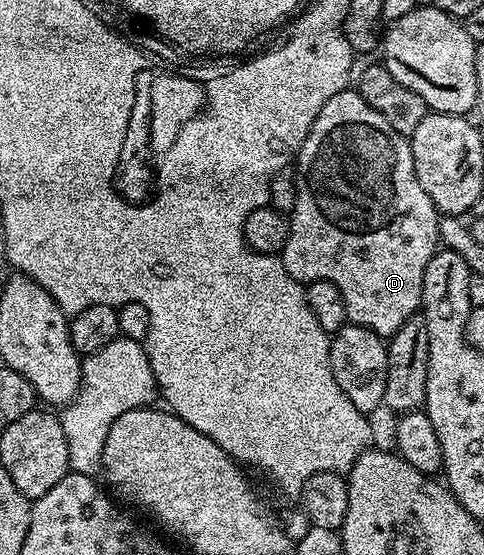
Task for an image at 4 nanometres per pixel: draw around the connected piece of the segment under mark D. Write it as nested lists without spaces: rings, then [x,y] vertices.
[[[346,90],[335,94],[327,102],[327,106],[323,106],[323,110],[319,110],[319,118],[315,118],[303,146],[297,151],[295,171],[297,174],[295,206],[292,212],[288,213],[287,246],[283,246],[279,257],[287,274],[291,274],[293,280],[302,282],[310,280],[335,282],[335,286],[339,286],[339,294],[343,294],[343,306],[347,306],[348,323],[363,326],[382,338],[394,336],[399,330],[399,326],[403,326],[403,322],[407,322],[407,318],[418,315],[421,308],[423,274],[427,270],[427,262],[431,262],[431,258],[439,250],[439,213],[431,202],[431,198],[427,198],[427,190],[423,190],[423,186],[419,186],[409,140],[395,130],[391,130],[390,124],[383,119],[383,114],[375,114],[375,110],[371,110],[371,106],[367,106],[367,102],[363,102],[360,92]]]

